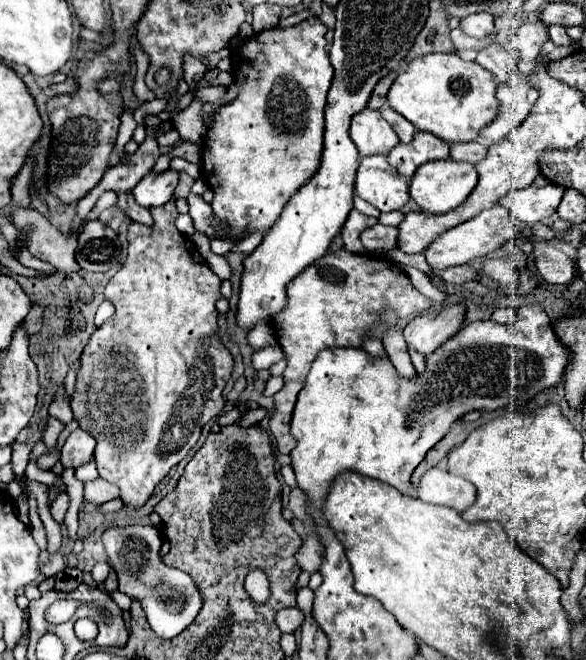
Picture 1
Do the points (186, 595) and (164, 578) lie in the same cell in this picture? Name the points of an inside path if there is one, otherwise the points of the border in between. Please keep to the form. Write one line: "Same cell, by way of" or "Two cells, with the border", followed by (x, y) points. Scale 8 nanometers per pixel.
Same cell, by way of (178, 581)

